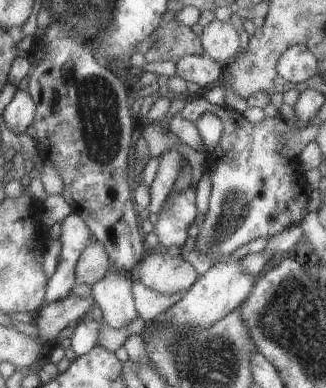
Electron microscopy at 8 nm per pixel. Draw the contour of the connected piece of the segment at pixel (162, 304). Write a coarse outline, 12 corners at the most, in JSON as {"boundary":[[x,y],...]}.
{"boundary":[[133,279],[136,310],[153,322],[184,293],[159,293]]}

